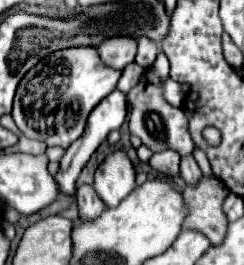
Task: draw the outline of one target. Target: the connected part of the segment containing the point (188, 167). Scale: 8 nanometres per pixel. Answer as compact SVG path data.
M182 156L180 174L182 174L182 178L184 178L188 184L196 184L196 180L200 180L202 172L200 172L200 166L196 164L194 156Z

